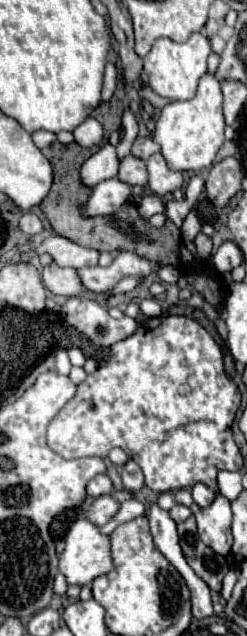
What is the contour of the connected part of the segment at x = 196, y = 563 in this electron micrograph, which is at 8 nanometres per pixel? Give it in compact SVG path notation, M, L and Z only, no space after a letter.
M193 516L185 522L181 522L177 528L179 528L179 536L181 536L181 548L183 548L183 554L189 562L189 566L211 588L211 592L219 592L221 580L229 570L225 558L215 554L209 546L205 546L201 542Z

